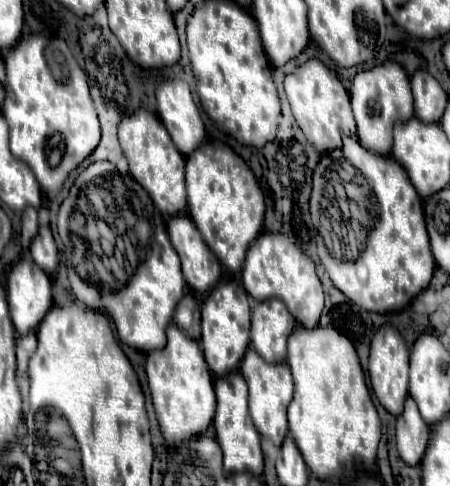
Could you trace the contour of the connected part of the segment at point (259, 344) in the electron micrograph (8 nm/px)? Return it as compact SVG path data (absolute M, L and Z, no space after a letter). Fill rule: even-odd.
M251 300L251 344L269 364L285 362L287 336L295 328L295 318L281 300Z

